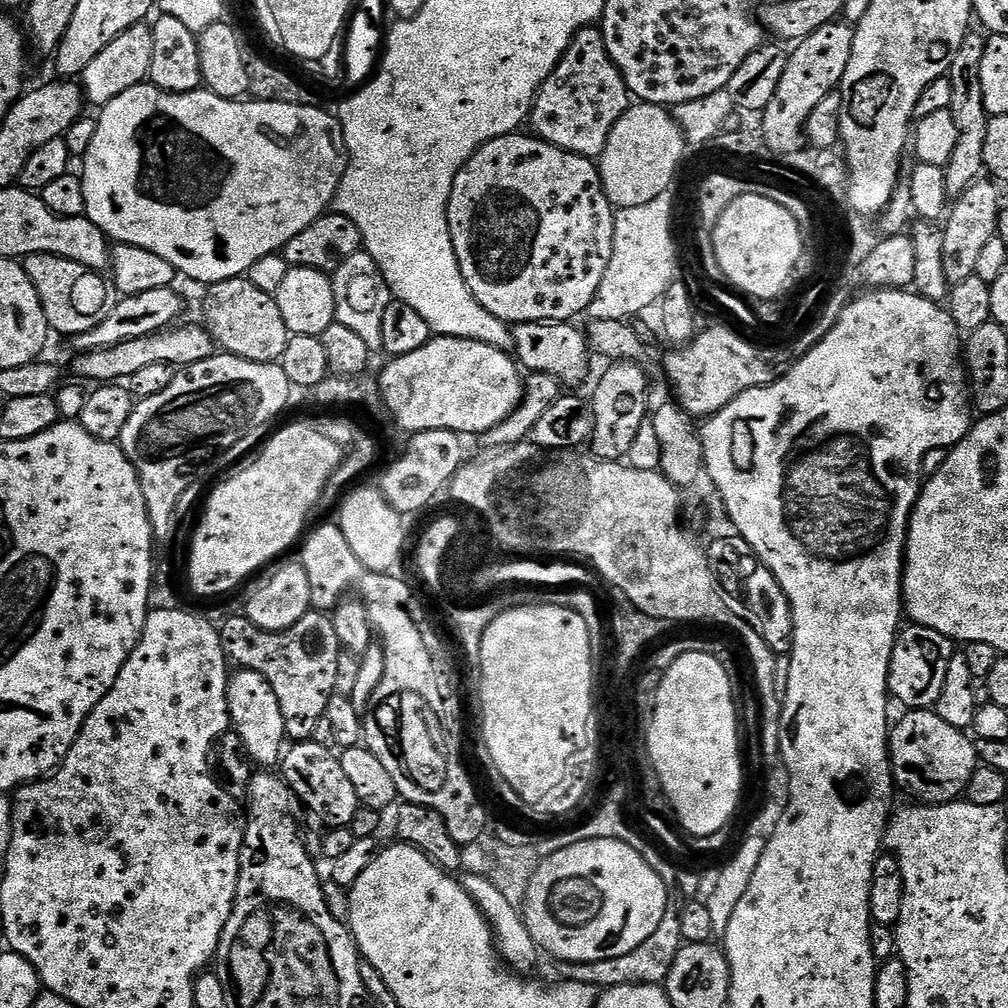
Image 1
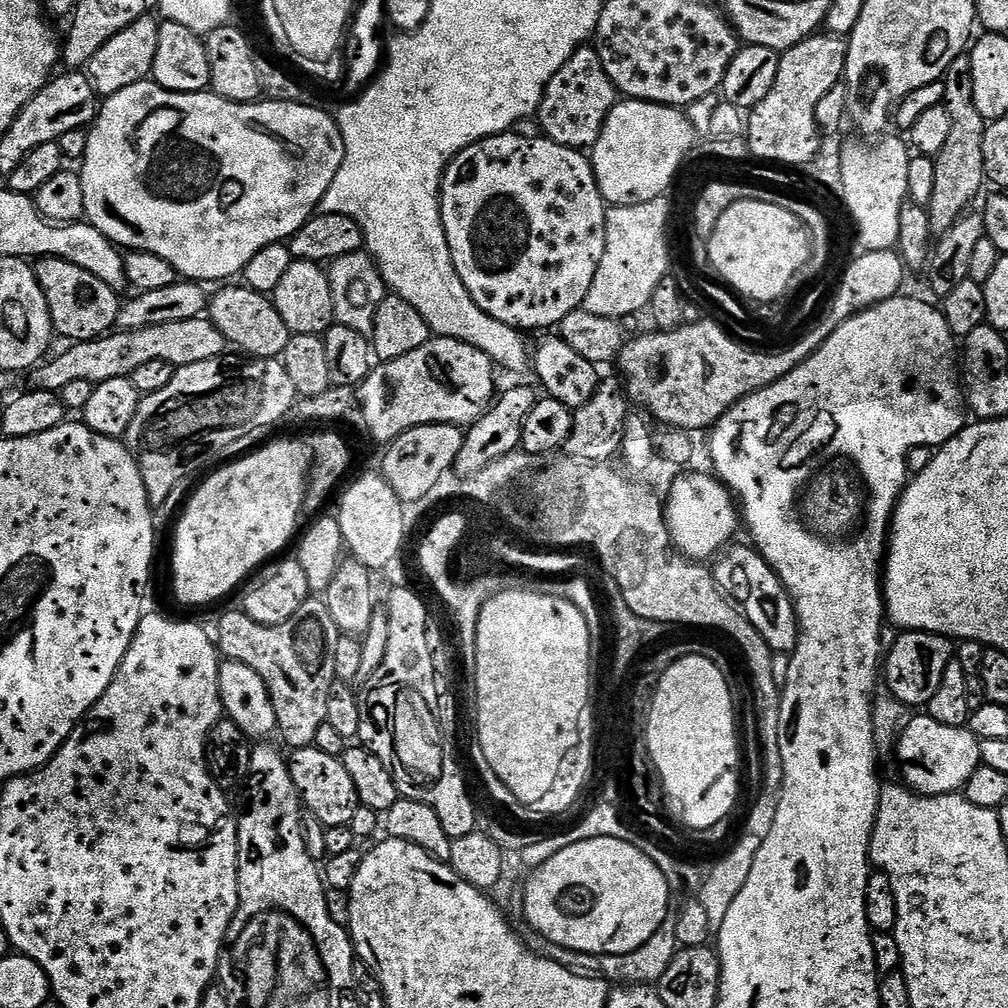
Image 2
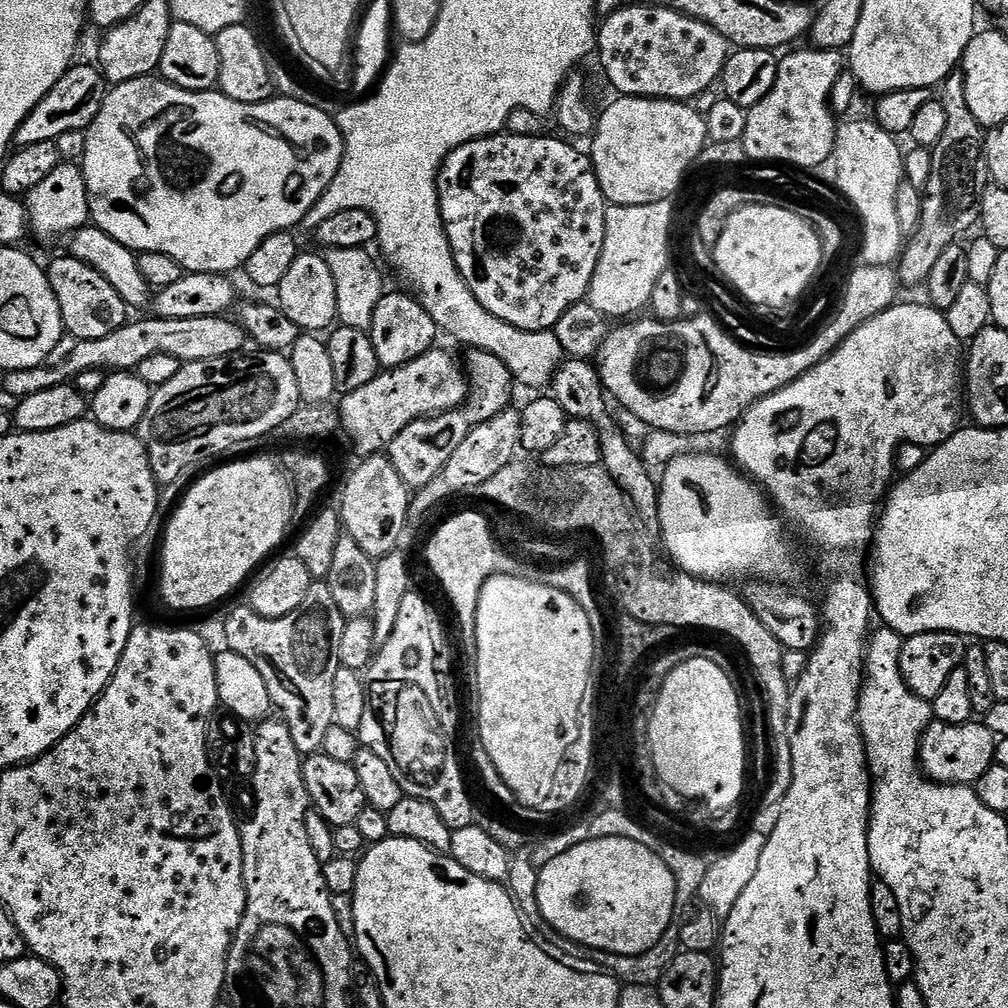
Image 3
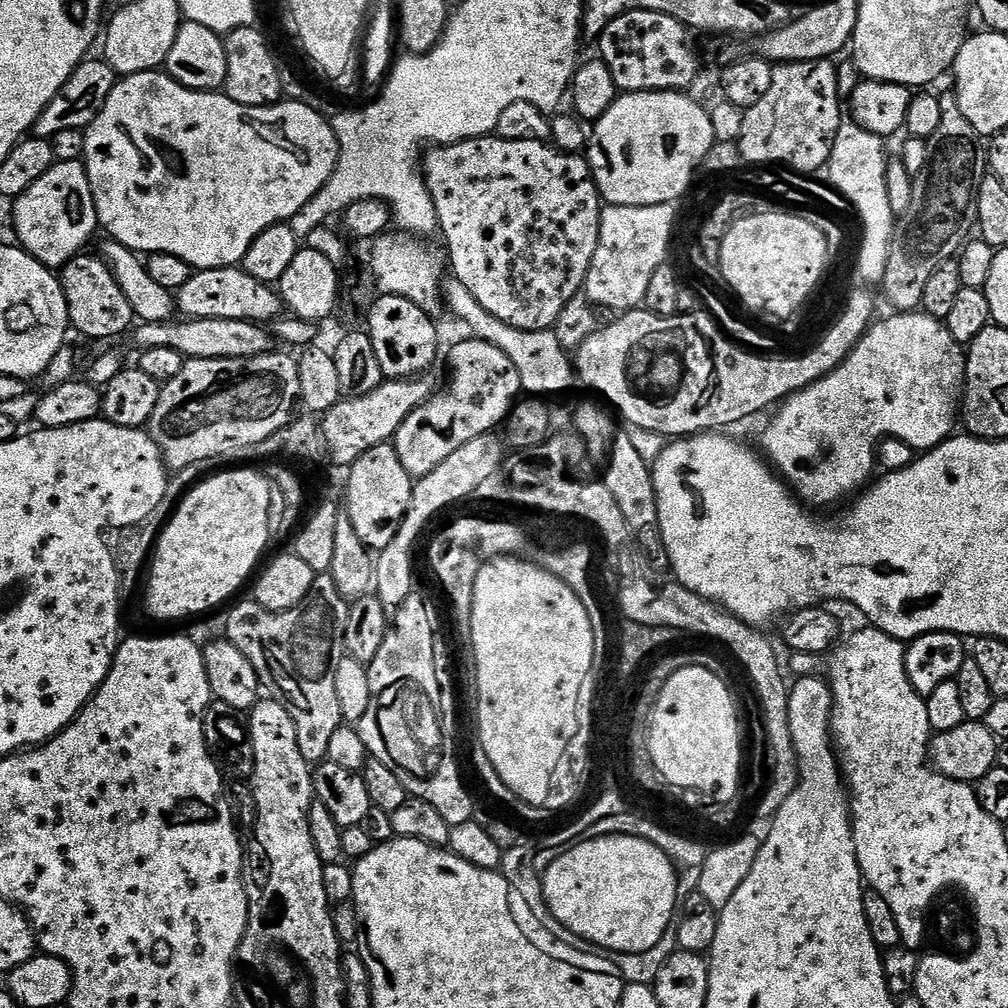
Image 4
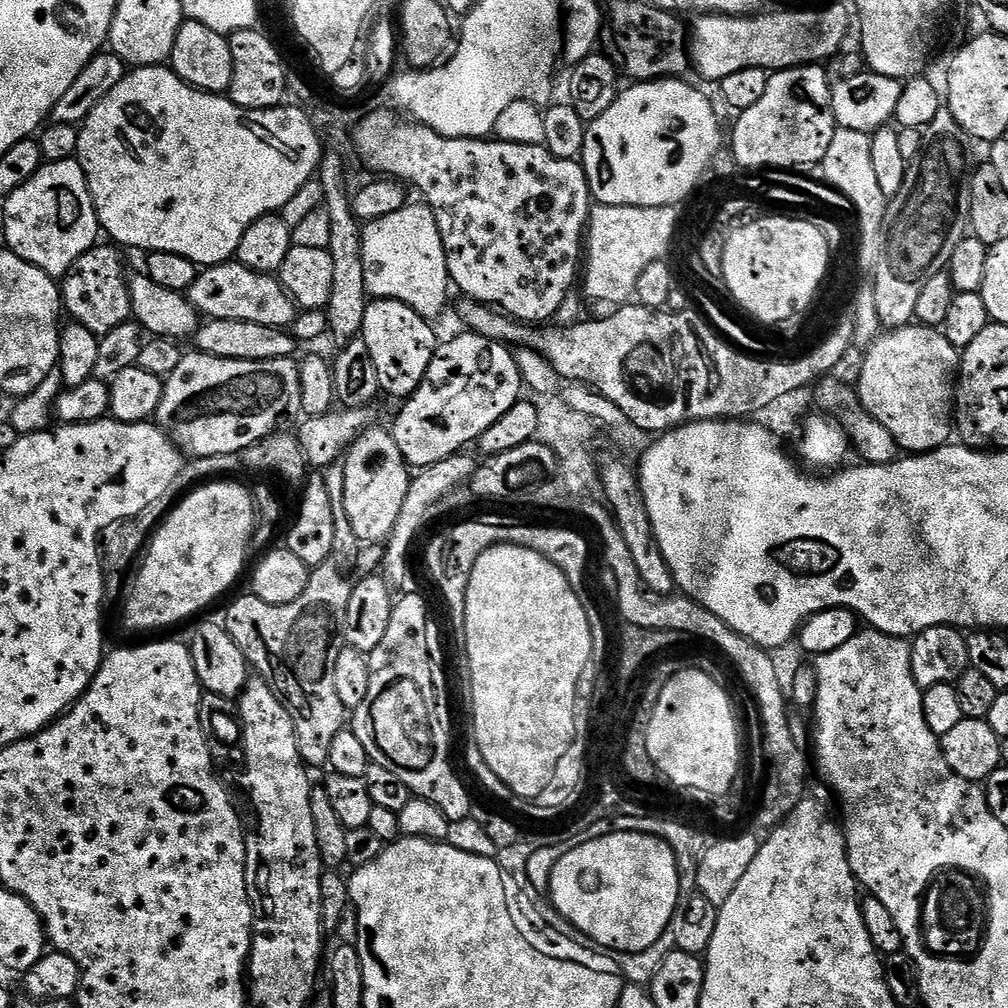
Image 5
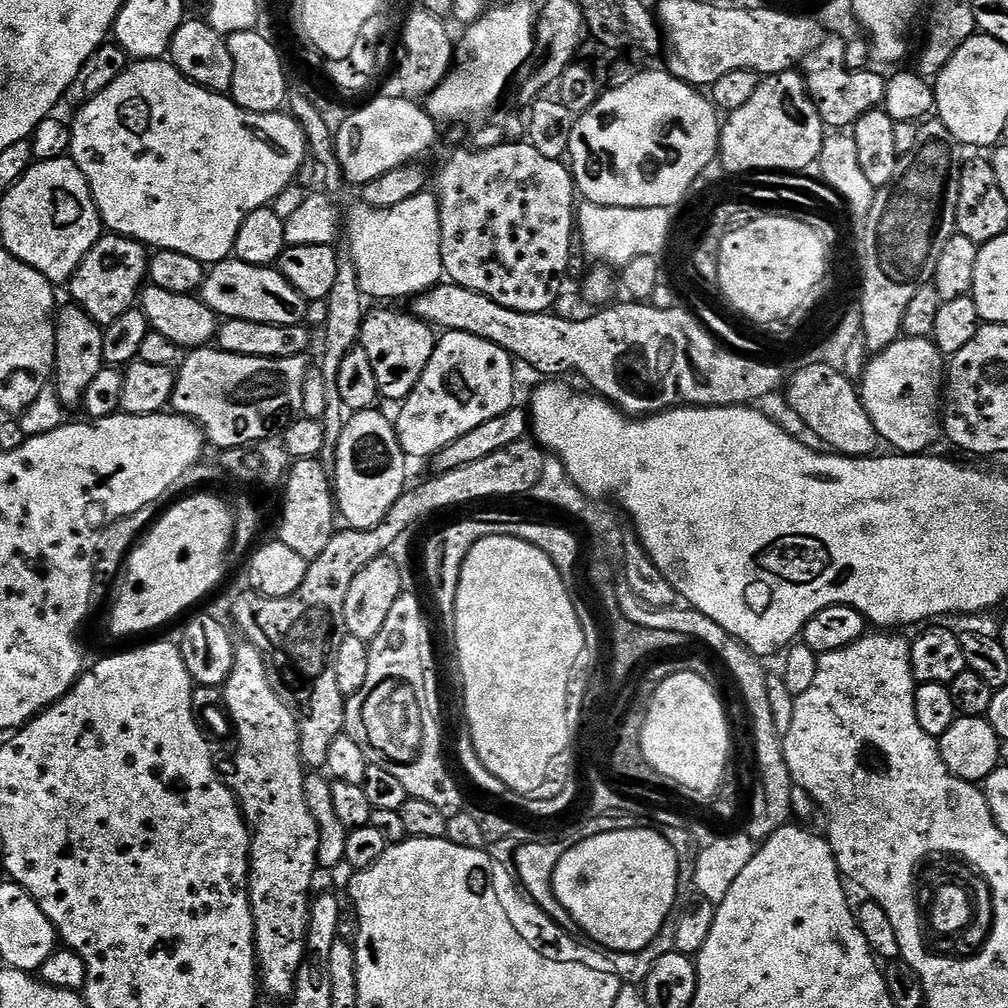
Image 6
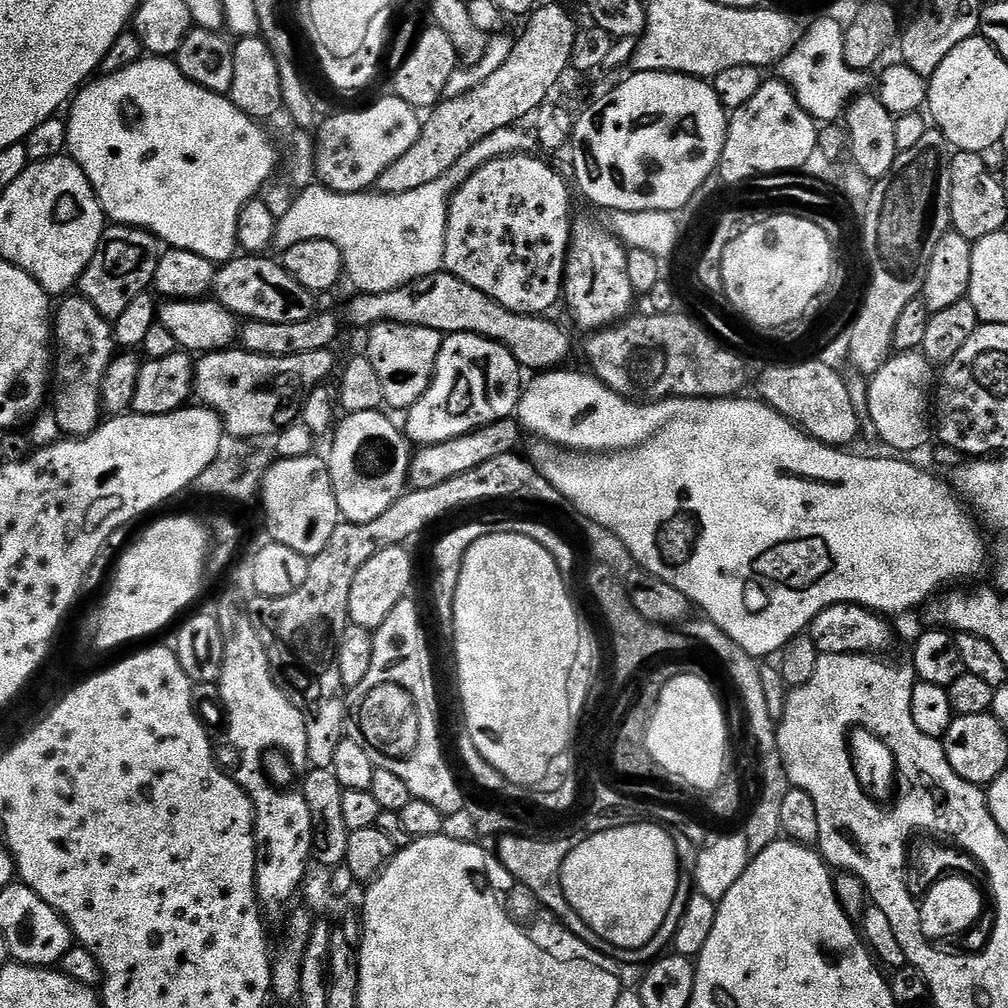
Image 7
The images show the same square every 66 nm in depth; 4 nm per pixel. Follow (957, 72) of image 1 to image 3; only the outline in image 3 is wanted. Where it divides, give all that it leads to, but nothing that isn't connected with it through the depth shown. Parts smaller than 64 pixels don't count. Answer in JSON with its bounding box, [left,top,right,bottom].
[898,74,990,285]

